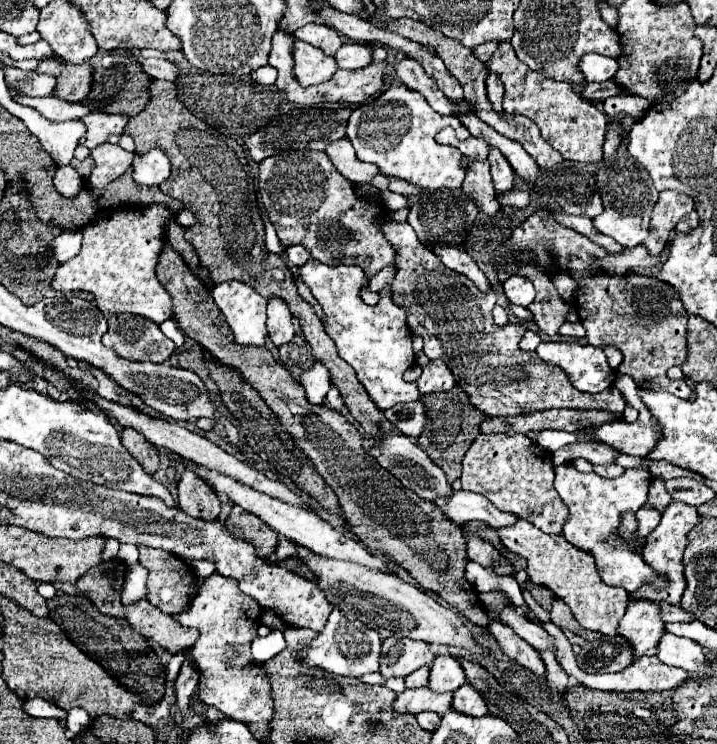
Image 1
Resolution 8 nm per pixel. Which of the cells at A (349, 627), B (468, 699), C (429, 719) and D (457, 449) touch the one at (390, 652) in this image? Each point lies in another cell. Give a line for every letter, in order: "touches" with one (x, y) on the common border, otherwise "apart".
A: touches (380, 656)
B: apart
C: apart
D: apart

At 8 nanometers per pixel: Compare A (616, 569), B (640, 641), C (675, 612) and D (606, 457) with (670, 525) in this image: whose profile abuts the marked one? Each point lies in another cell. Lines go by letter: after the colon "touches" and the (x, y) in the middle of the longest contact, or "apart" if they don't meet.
A: touches (657, 572)
B: touches (646, 599)
C: touches (669, 603)
D: apart

